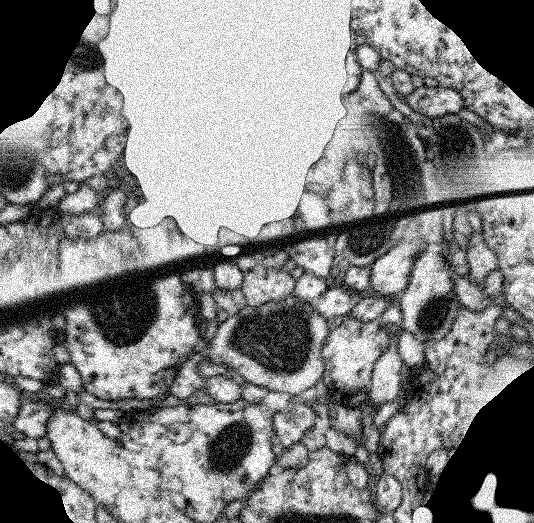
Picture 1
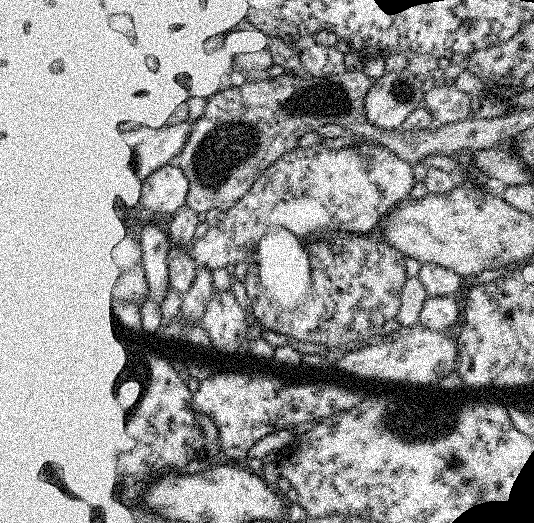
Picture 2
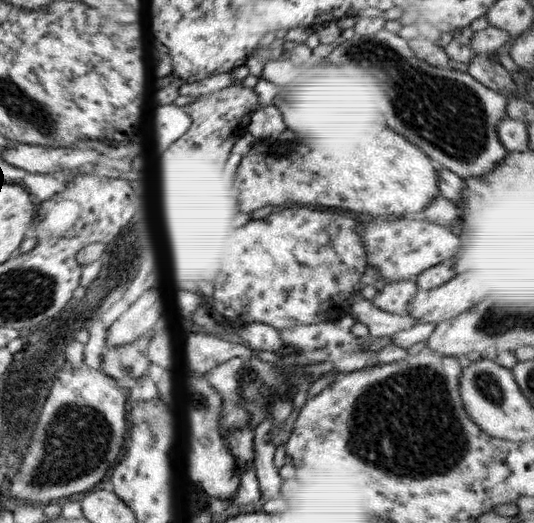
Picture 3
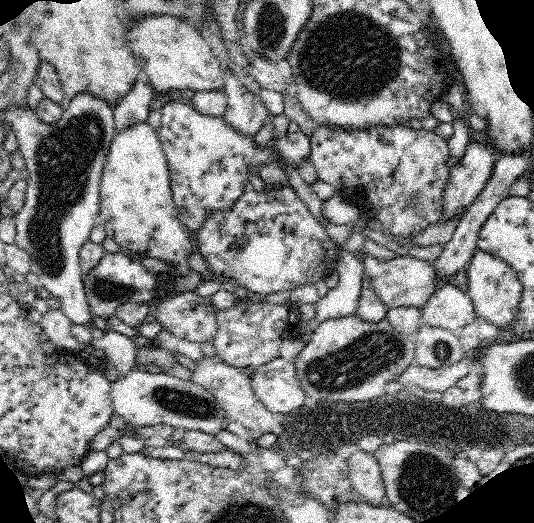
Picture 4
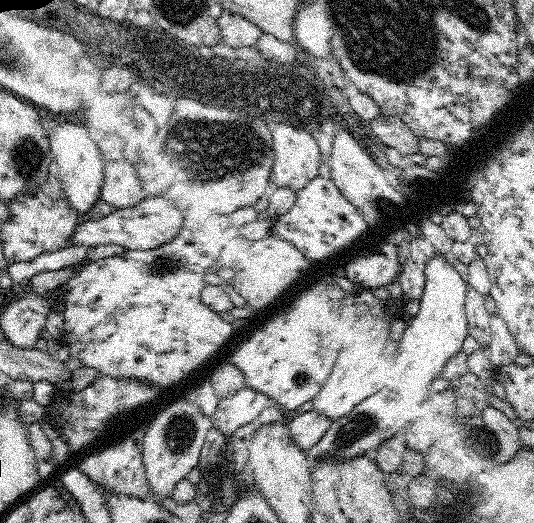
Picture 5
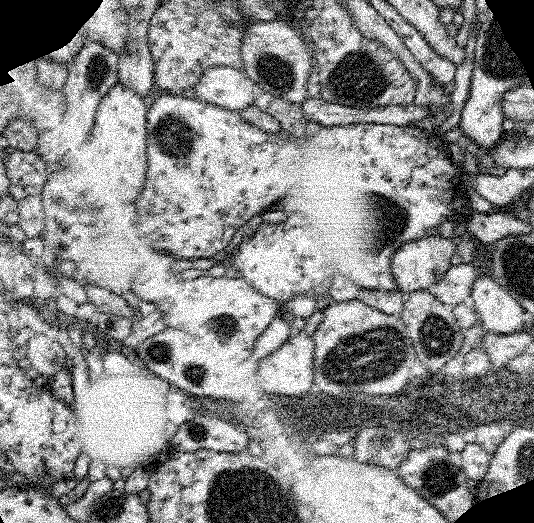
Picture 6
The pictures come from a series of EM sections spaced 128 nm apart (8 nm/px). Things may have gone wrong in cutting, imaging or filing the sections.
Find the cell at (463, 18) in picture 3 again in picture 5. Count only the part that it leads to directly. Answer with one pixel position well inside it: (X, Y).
(527, 389)

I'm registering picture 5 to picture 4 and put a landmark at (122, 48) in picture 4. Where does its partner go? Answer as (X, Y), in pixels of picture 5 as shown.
(306, 476)

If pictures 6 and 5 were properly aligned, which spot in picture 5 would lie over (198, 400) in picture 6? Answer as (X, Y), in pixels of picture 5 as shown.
(394, 176)

